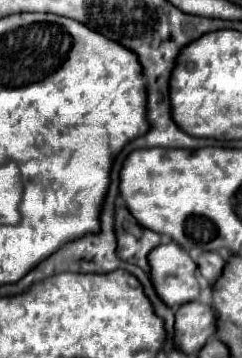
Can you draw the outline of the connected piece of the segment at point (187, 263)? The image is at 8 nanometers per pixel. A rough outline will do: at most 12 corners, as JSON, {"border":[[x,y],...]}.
{"border":[[174,241],[150,253],[168,307],[198,299],[196,263]]}

